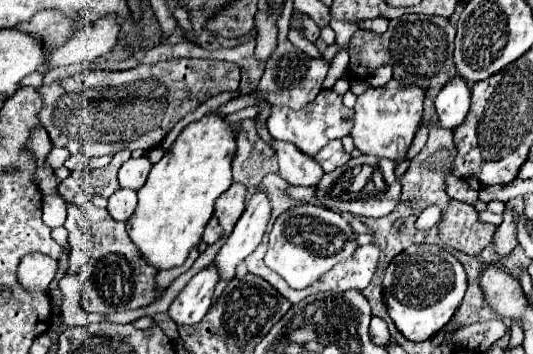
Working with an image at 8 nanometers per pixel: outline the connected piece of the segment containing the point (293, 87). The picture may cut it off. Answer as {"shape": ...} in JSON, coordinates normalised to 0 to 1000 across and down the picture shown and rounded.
{"shape":[[[525,45],[518,56],[518,73],[522,73],[522,130],[518,130],[518,147],[510,147],[507,169],[499,175],[499,198],[495,198],[495,215],[484,237],[484,249],[465,266],[465,271],[447,271],[439,282],[432,282],[428,294],[413,299],[409,305],[409,322],[413,328],[428,328],[428,322],[439,322],[447,316],[447,305],[458,305],[458,294],[480,294],[480,282],[488,271],[495,271],[510,299],[540,299],[540,305],[567,305],[574,299],[585,277],[597,271],[600,260],[600,243],[619,198],[619,175],[608,169],[608,164],[582,164],[578,153],[570,153],[567,141],[559,141],[555,130],[548,130],[537,107],[540,96],[540,51],[537,45]]]}

